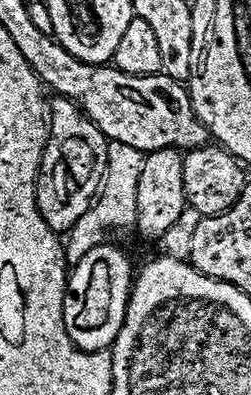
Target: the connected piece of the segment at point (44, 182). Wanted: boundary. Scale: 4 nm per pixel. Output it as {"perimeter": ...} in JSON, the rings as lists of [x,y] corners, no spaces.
{"perimeter":[[[57,96],[55,100],[53,105],[51,102],[48,113],[48,141],[44,144],[44,154],[40,157],[40,173],[36,177],[36,209],[49,229],[68,231],[79,217],[86,215],[86,211],[100,192],[108,162],[109,140],[75,101],[69,101],[67,97],[62,96]]]}

